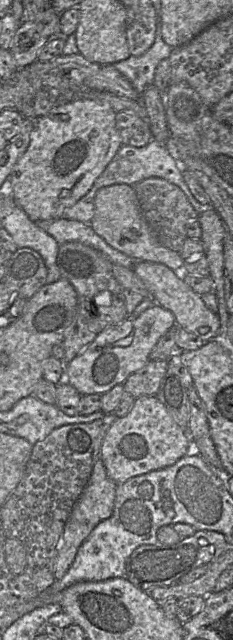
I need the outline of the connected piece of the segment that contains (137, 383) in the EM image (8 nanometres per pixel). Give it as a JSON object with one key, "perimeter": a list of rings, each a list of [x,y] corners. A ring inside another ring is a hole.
{"perimeter":[[[149,360],[142,369],[131,374],[123,383],[125,393],[134,399],[157,395],[167,367],[167,361]]]}

